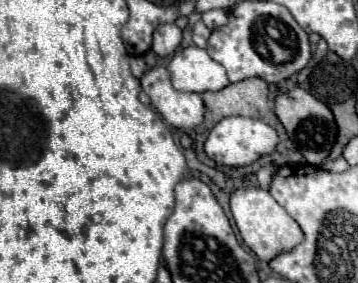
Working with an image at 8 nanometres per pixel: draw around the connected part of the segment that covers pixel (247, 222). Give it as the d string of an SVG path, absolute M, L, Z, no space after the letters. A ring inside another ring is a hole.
M244 187L236 189L230 195L230 211L236 221L236 227L240 231L242 241L258 255L262 261L270 261L274 255L282 251L294 249L298 243L302 243L302 231L298 223L286 213L282 205L276 203L276 199L262 187Z

